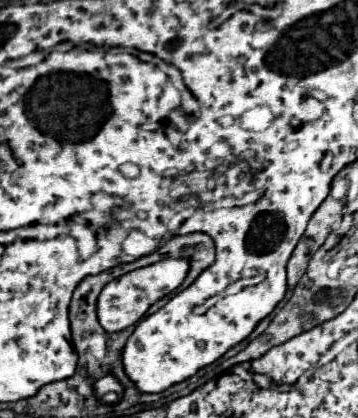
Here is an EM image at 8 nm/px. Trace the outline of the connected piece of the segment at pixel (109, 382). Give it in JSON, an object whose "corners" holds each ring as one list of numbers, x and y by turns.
{"corners":[[104,376,96,382,96,396,98,398,104,398,104,394,108,394,108,392,116,392,118,396,122,396,122,390,124,388,120,386,120,382,114,376]]}

